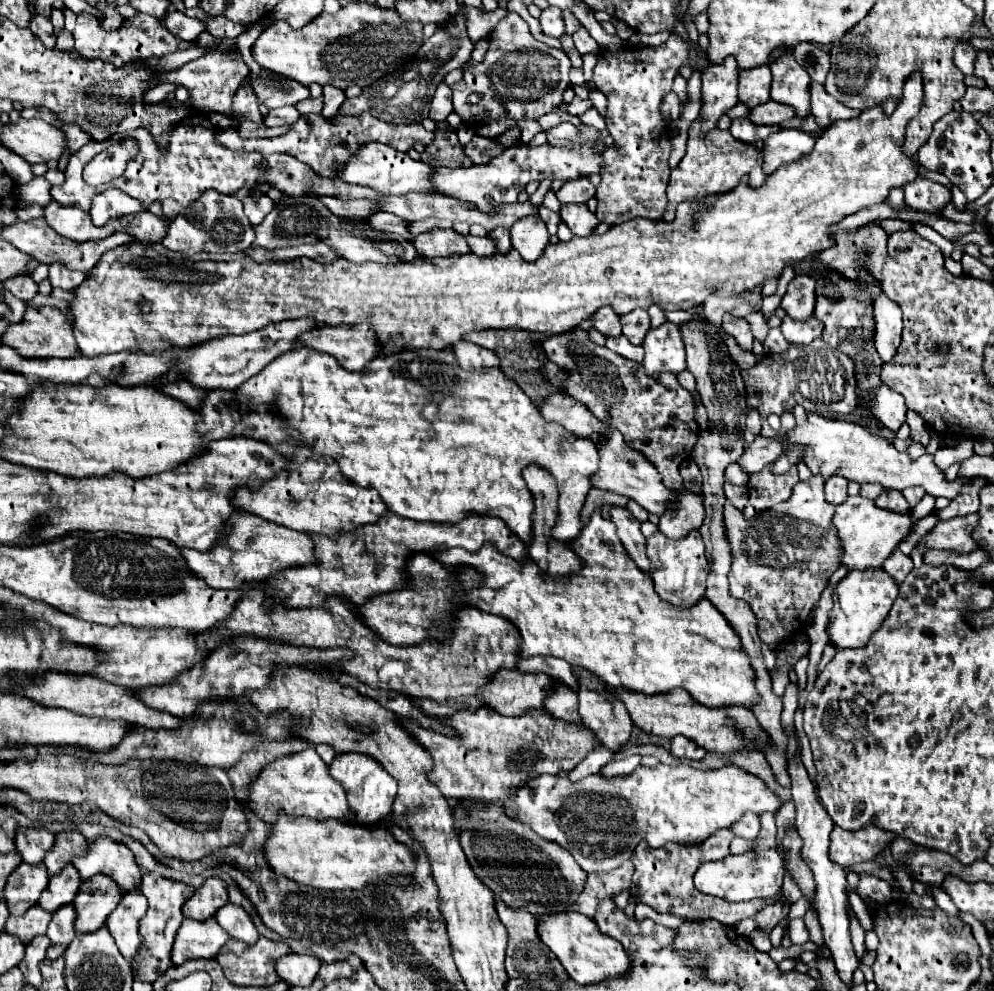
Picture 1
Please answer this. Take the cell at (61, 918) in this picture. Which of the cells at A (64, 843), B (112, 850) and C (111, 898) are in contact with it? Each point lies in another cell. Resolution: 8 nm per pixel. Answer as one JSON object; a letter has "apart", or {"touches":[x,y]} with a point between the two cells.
{"A":"apart","B":"apart","C":{"touches":[75,917]}}

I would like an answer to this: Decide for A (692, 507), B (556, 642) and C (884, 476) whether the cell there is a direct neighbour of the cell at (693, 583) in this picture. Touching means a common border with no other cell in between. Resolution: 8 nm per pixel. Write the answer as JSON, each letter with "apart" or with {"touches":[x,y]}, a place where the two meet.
{"A":{"touches":[676,539]},"B":{"touches":[668,602]},"C":"apart"}

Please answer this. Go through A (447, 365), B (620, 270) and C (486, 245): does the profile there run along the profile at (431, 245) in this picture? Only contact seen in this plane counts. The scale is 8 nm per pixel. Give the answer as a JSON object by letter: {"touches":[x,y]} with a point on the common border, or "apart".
{"A":"apart","B":{"touches":[442,257]},"C":{"touches":[467,244]}}

